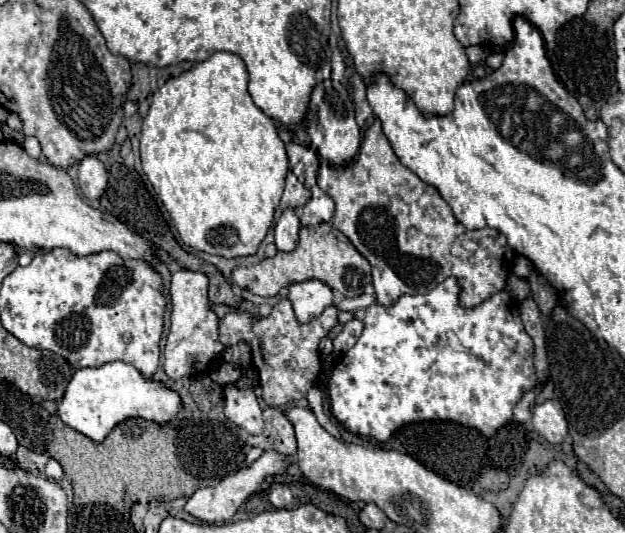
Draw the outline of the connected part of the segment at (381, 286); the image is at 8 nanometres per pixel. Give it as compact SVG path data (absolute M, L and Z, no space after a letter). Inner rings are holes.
M375 120L367 128L359 154L353 162L341 168L331 166L329 162L321 162L321 168L317 172L317 186L335 202L335 214L331 218L331 224L339 232L343 232L351 240L351 244L371 262L371 276L379 304L391 306L403 294L427 294L449 276L457 278L459 282L459 304L463 308L473 308L505 288L509 276L507 258L511 258L511 264L515 260L515 250L509 248L507 238L495 228L481 228L471 232L461 222L457 222L449 204L441 198L437 188L423 182L415 172L411 172L399 162L387 136L383 134L379 120ZM409 228L415 228L417 234L407 234ZM471 240L477 242L475 248L467 248Z

